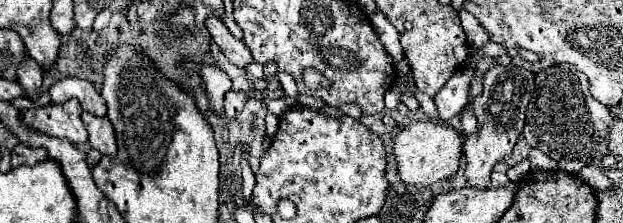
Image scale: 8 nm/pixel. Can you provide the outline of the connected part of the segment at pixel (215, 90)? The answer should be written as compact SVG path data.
M201 65L199 73L207 85L207 95L213 103L213 109L217 113L221 113L223 111L223 97L231 89L231 79L227 77L225 71L221 71L215 65Z

